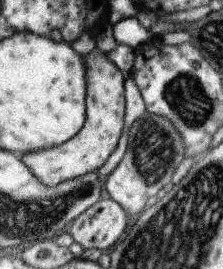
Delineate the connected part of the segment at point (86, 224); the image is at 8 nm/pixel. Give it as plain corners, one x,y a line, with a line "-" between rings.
106,193
91,207
71,220
69,232
73,241
84,249
113,247
127,225
124,209

